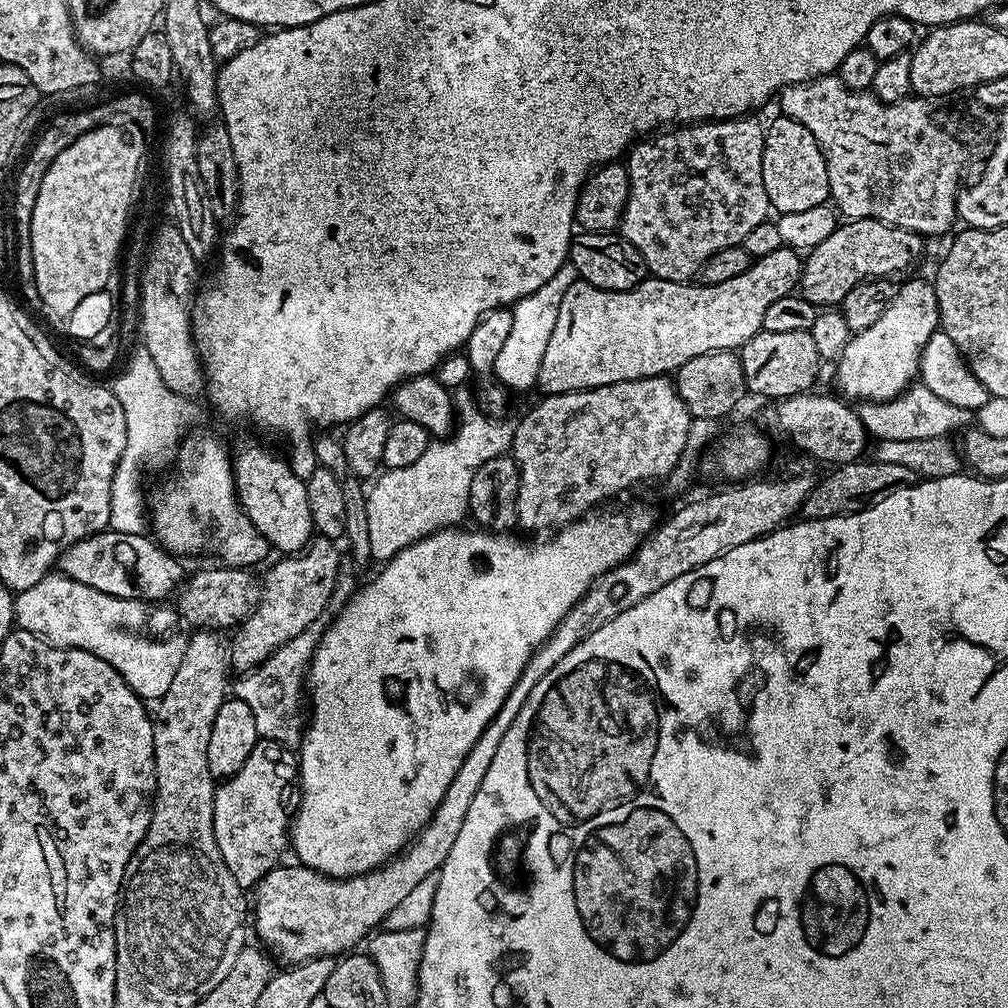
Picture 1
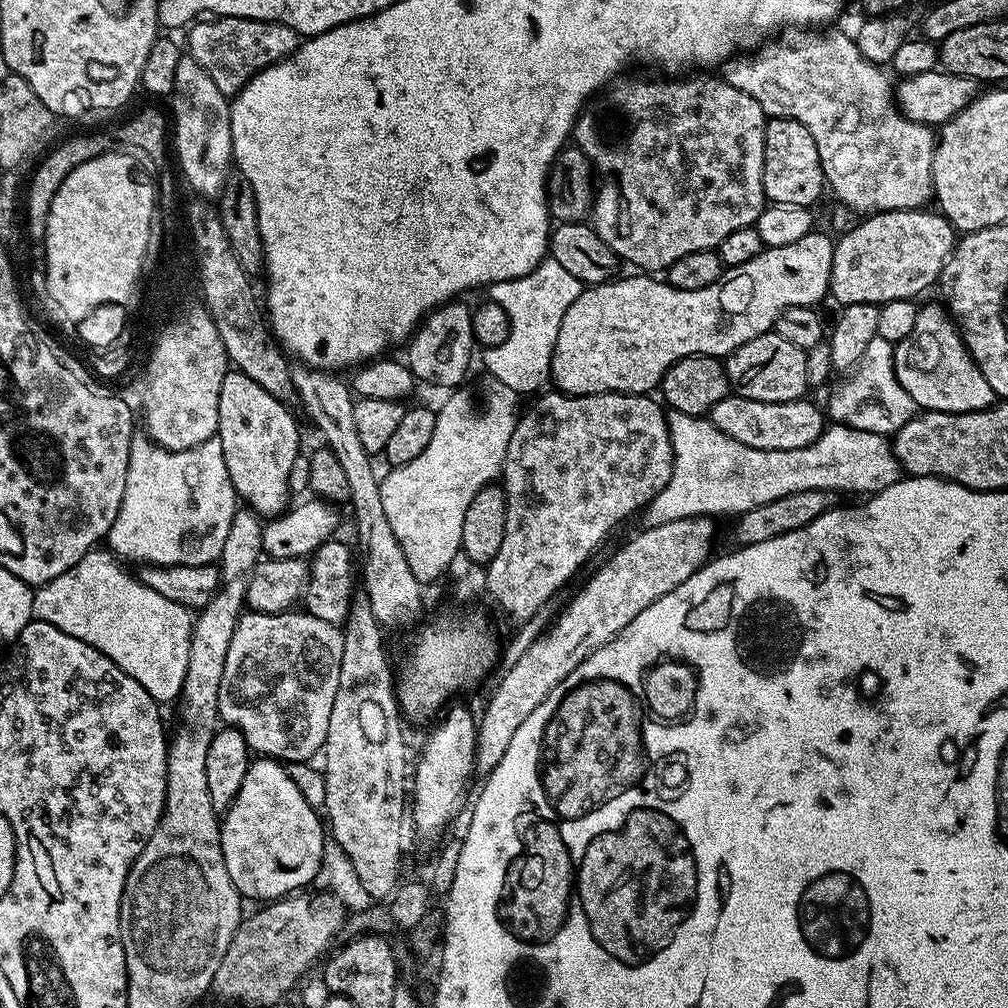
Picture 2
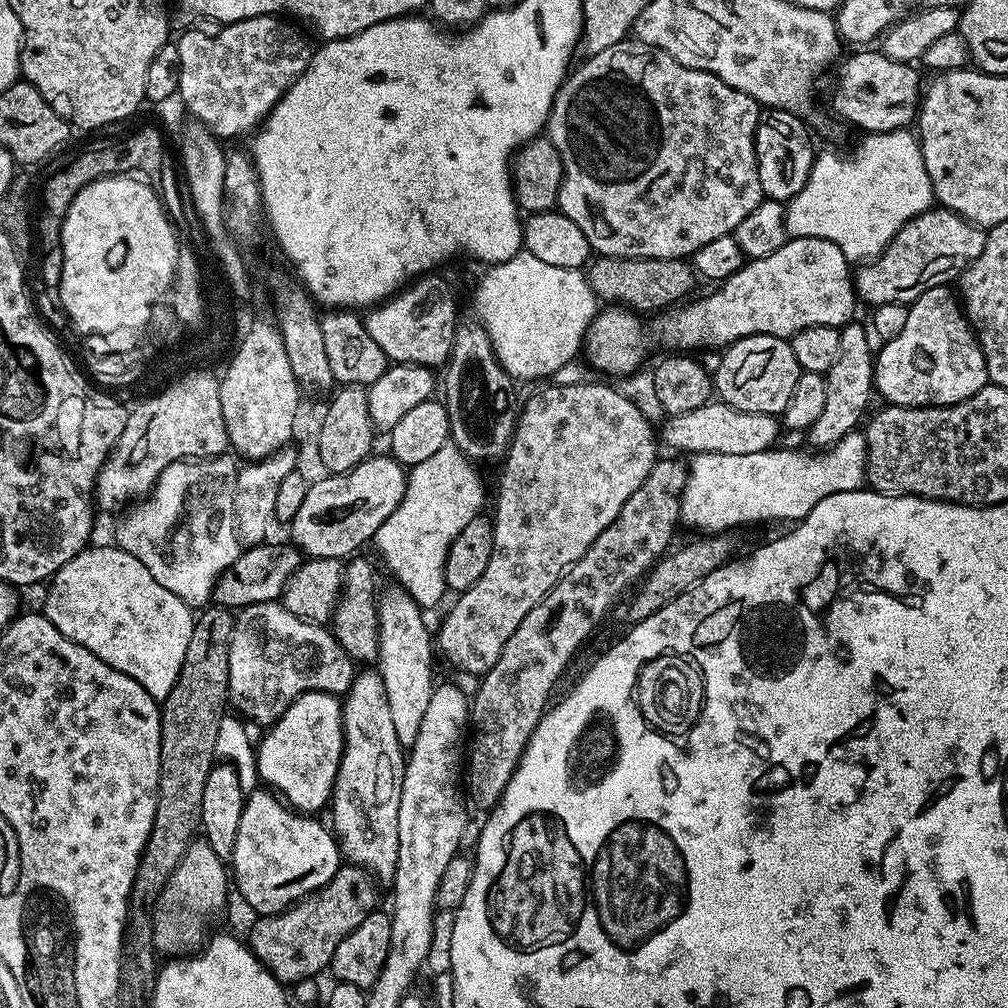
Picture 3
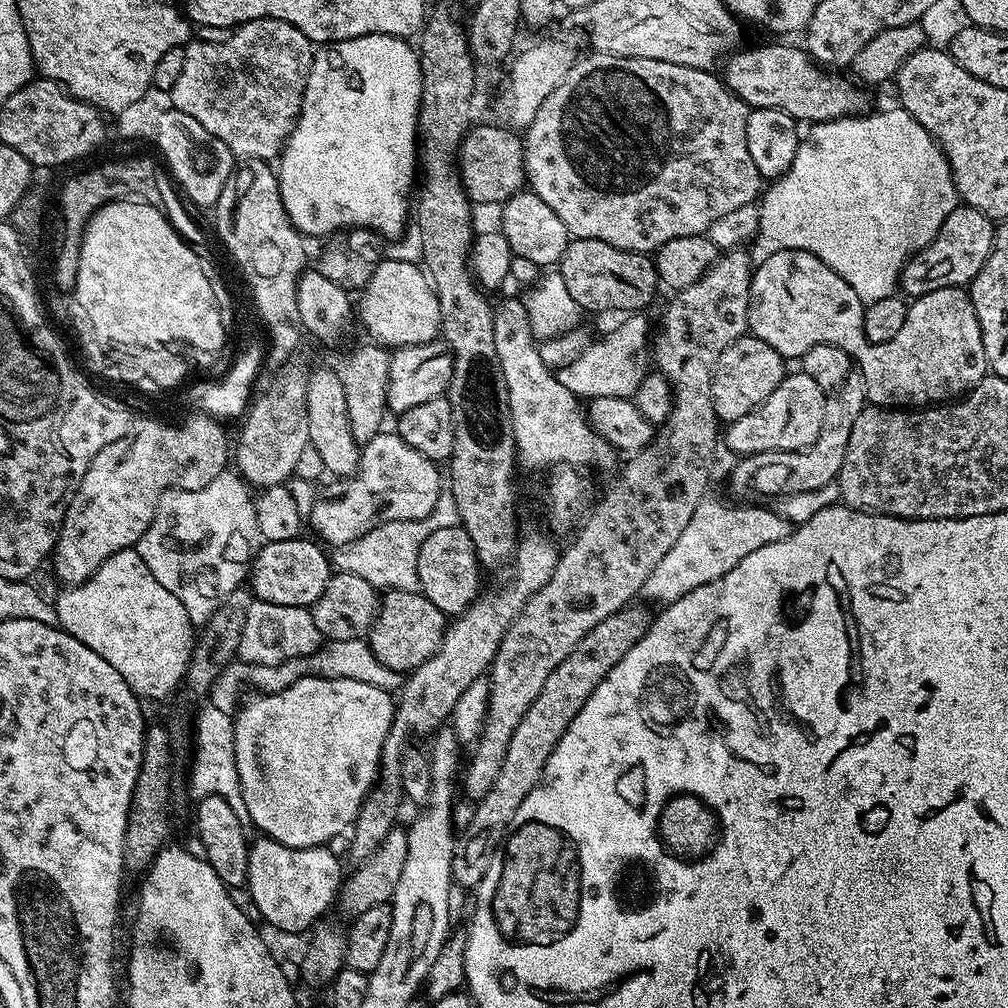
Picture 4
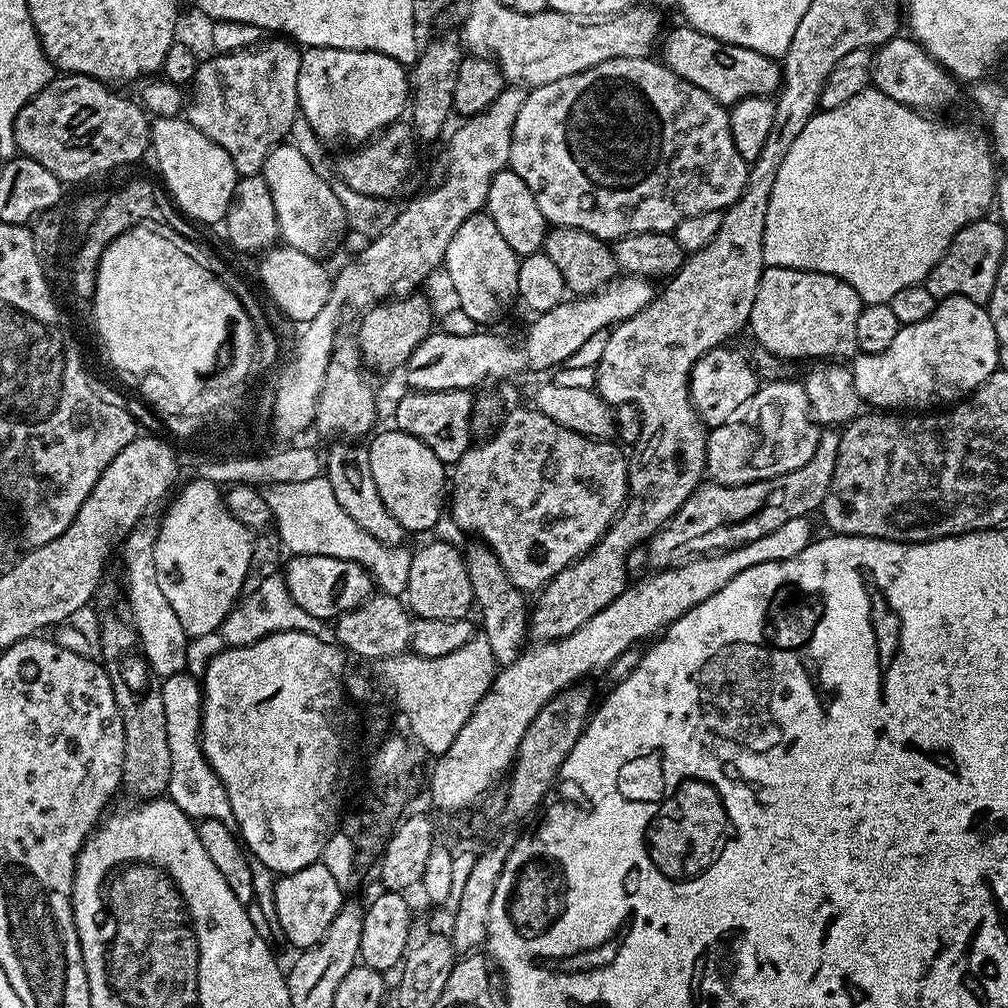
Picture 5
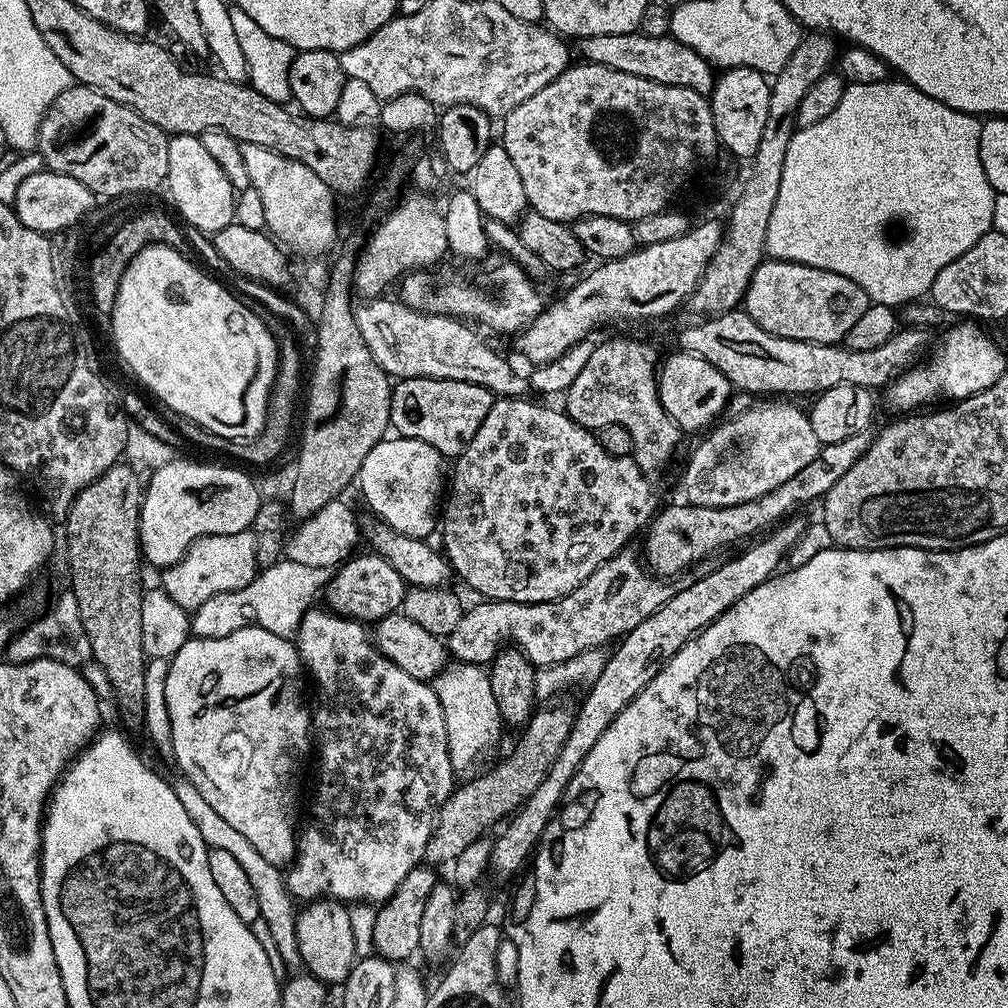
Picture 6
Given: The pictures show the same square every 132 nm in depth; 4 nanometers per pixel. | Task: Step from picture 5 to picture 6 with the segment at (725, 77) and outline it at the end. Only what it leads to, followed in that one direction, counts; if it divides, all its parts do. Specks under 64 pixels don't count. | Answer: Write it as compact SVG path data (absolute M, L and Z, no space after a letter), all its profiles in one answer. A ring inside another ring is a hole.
M639 30L626 34L594 34L581 36L575 41L583 59L590 64L606 66L610 70L622 70L622 74L634 74L650 82L662 82L666 86L682 86L686 90L711 93L714 83L714 68L702 54L690 50L672 35L647 37Z

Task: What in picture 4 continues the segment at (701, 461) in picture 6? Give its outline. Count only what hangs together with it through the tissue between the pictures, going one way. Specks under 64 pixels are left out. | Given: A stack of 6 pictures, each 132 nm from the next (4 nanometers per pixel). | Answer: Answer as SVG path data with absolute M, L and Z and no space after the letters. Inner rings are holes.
M796 370L794 374L785 375L782 383L776 387L774 394L770 394L770 398L766 398L766 402L762 402L750 414L746 414L742 418L731 421L727 425L728 433L723 433L722 440L728 443L728 448L732 452L736 452L737 457L749 456L750 454L758 454L759 452L801 452L804 448L809 448L814 442L814 438L818 438L818 430L822 430L822 410L826 393L822 390L822 386L818 386L810 379L810 374Z

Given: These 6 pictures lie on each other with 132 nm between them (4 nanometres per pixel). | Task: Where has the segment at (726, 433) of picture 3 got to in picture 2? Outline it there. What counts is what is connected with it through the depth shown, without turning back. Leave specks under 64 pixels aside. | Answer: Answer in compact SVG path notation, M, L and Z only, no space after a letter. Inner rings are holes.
M729 394L712 408L710 419L718 430L722 430L722 434L734 438L734 442L742 442L742 446L758 450L798 450L802 446L810 446L826 427L821 405L819 408L811 404L808 398L790 402L754 402L754 398Z

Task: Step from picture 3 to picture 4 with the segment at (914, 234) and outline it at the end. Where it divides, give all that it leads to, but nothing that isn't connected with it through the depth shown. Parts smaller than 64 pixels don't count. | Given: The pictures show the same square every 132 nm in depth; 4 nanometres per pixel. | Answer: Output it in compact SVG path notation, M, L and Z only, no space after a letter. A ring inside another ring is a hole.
M958 206L942 222L942 230L920 252L909 260L900 272L898 288L905 297L917 298L943 288L958 288L971 285L972 280L982 270L986 258L992 252L996 237L994 222L986 214L967 206Z

